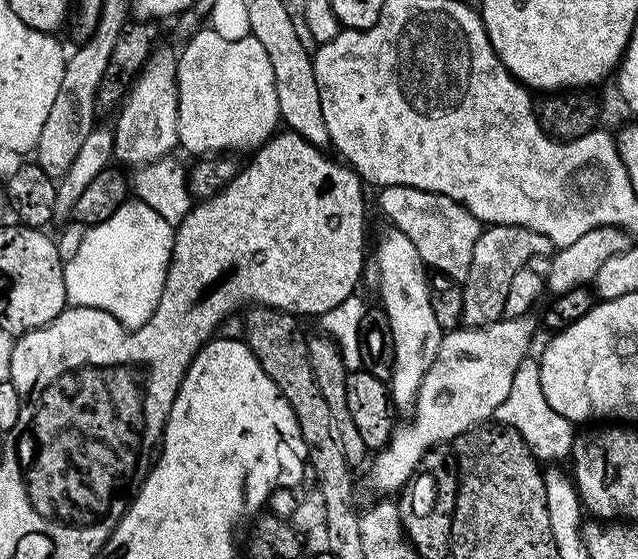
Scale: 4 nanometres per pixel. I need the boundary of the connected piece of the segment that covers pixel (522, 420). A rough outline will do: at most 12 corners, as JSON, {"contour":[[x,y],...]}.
{"contour":[[526,358],[494,419],[541,462],[563,461],[577,432],[541,390]]}

